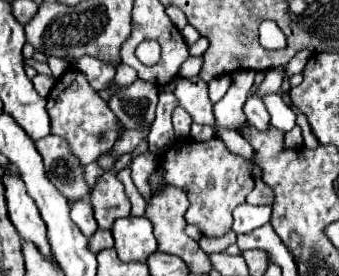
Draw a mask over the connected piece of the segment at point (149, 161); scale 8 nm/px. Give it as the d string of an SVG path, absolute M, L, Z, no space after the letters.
M151 152L137 156L131 163L131 177L143 198L148 201L152 197L149 177L158 165L159 157Z

